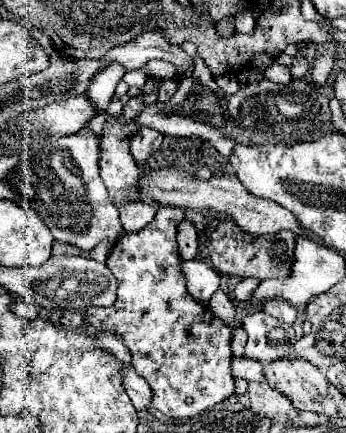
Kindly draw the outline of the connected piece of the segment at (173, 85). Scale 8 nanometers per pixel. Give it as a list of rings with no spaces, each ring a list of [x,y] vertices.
[[[170,78],[170,80],[162,80],[160,88],[158,88],[158,100],[160,102],[168,102],[174,92],[178,90],[178,78]]]

